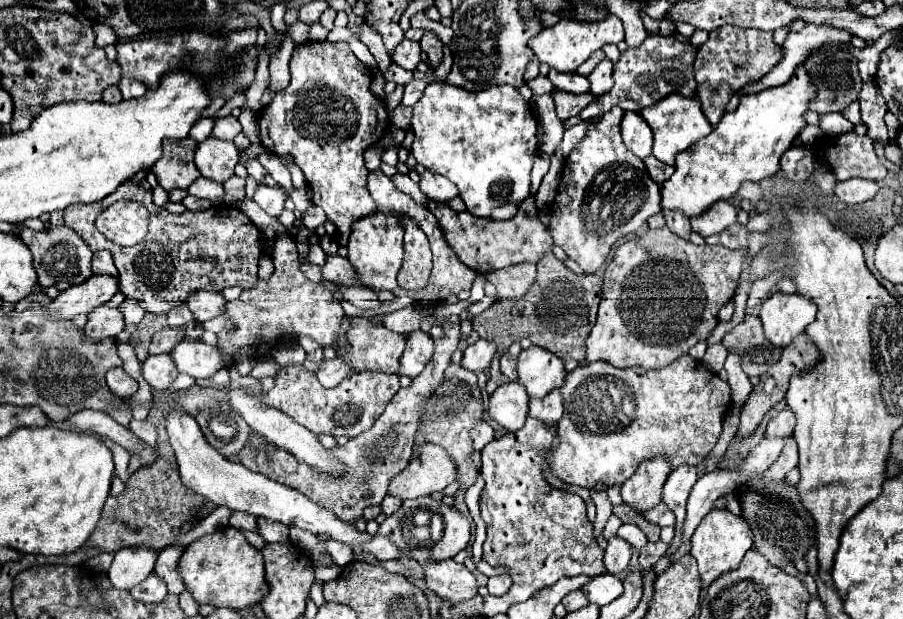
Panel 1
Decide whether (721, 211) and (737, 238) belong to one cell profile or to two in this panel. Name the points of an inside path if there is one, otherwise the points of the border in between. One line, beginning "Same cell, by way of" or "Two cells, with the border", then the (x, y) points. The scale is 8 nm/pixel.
Two cells, with the border (705, 237), (710, 237), (711, 235), (719, 234), (720, 232), (723, 232), (726, 228), (729, 228), (731, 225), (737, 224), (739, 221)

